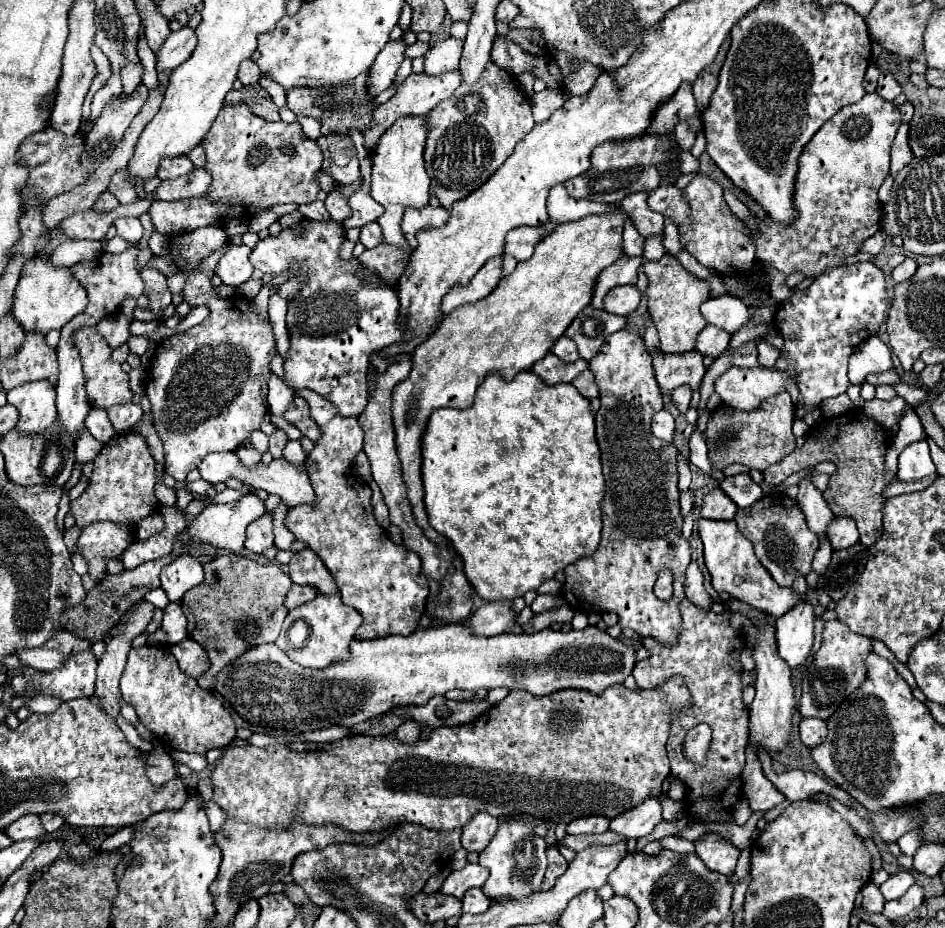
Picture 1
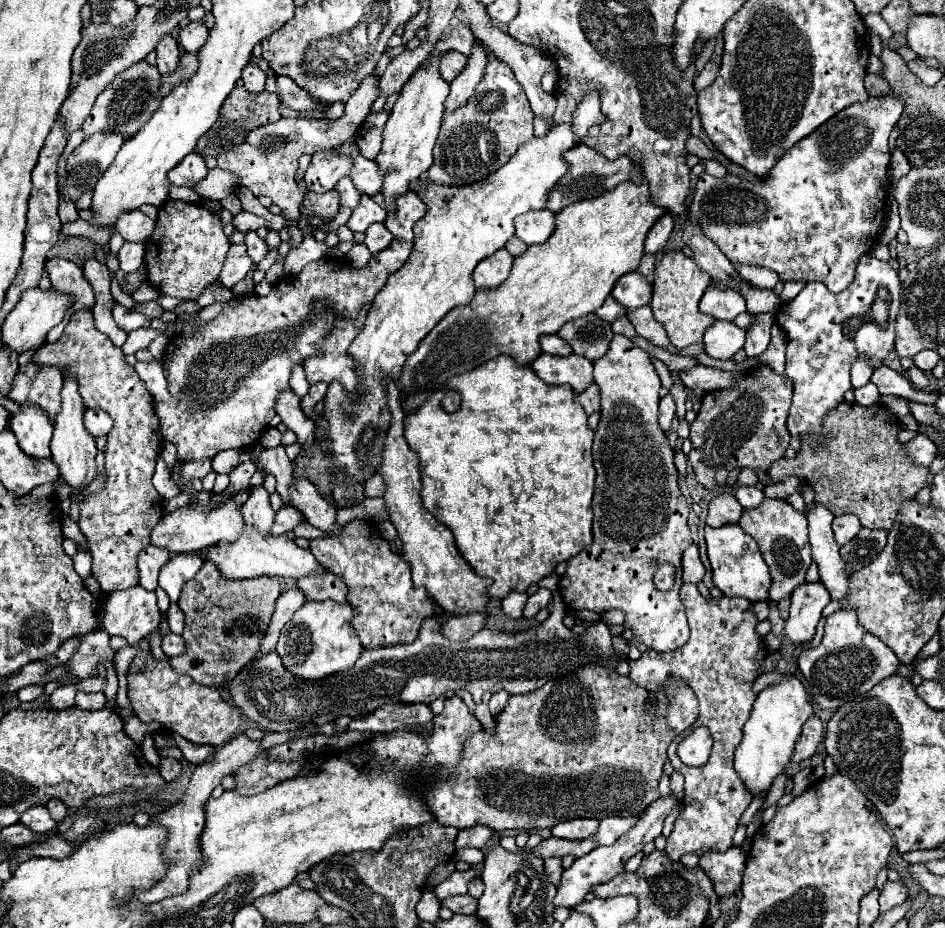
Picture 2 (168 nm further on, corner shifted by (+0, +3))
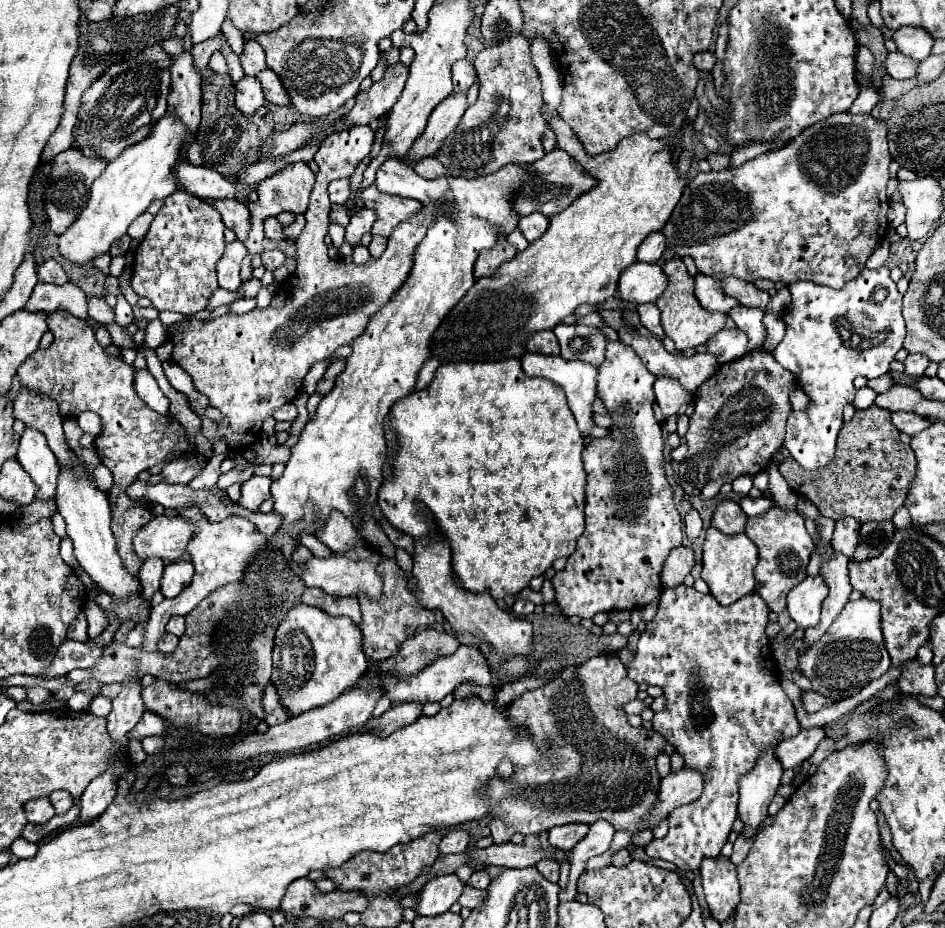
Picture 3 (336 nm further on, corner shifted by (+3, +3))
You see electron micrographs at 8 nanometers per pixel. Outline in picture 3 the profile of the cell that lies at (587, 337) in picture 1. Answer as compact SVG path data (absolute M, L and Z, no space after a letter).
M559 324L555 336L561 344L561 356L565 360L583 360L591 366L599 366L605 360L605 334L595 326L585 324Z

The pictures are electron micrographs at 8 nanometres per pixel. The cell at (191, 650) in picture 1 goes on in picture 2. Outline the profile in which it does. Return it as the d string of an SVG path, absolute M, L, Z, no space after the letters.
M168 632L168 634L162 638L162 650L164 650L166 656L178 656L178 654L182 654L182 652L186 650L186 644L184 644L182 636Z

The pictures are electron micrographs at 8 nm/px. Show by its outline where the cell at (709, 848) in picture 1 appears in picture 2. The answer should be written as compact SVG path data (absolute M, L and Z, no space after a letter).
M736 846L726 852L706 852L704 856L700 856L700 868L712 880L714 892L720 898L728 898L736 892L742 882L744 864L746 854Z

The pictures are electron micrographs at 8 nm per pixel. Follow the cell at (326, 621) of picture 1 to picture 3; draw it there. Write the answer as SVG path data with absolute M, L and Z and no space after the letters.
M297 604L277 628L271 680L291 716L329 704L329 700L335 700L341 692L355 686L367 666L367 658L361 650L361 630L349 616L335 618L321 612L321 608Z

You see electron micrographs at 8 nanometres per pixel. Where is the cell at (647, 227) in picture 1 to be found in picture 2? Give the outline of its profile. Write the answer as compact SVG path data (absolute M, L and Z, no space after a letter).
M664 214L648 232L646 236L646 244L644 244L644 252L646 254L658 254L664 250L668 238L670 238L670 232L674 228L674 222L672 222L672 216L670 214Z

